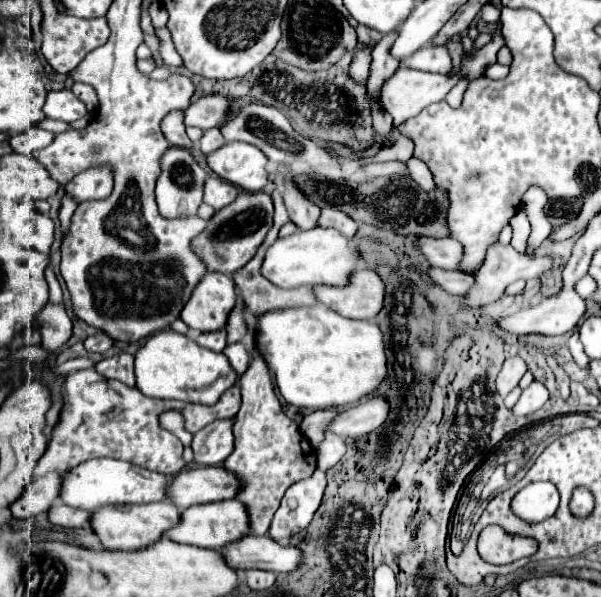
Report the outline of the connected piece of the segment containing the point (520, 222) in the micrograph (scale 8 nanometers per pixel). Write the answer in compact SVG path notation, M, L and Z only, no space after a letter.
M523 210L517 212L517 217L511 221L511 227L513 227L513 239L511 239L511 247L517 249L519 253L525 253L525 247L527 247L527 237L531 232L531 225L527 219Z

